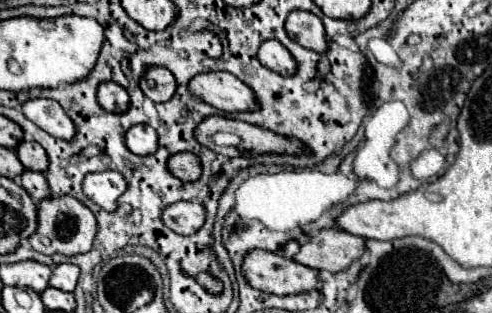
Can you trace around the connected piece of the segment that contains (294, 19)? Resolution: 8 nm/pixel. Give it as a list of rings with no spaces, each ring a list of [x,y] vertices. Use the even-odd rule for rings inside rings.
[[[291,11],[285,23],[287,35],[297,41],[301,47],[325,53],[327,51],[327,39],[325,39],[325,29],[323,23],[317,15],[309,11]]]

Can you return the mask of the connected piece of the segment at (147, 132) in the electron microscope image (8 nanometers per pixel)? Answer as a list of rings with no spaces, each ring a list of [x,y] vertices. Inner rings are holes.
[[[133,125],[125,133],[125,141],[135,155],[151,155],[159,147],[157,131],[151,125]]]

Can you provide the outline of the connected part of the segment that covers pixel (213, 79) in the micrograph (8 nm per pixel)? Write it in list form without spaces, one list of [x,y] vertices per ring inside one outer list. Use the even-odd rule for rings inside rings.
[[[225,71],[201,73],[199,77],[195,77],[195,81],[191,81],[191,93],[195,93],[195,97],[207,101],[215,109],[227,113],[259,109],[259,101],[253,89]]]

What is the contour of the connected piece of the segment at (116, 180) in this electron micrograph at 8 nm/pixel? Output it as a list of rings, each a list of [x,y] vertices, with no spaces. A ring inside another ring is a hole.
[[[119,171],[91,173],[83,181],[83,193],[105,211],[117,209],[117,199],[127,191],[127,181]]]

